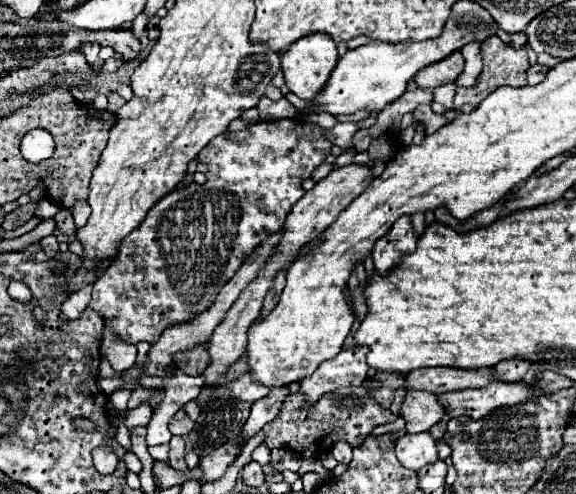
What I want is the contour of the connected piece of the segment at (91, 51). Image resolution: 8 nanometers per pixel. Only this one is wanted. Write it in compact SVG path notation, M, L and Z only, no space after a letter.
M84 43L84 45L78 47L78 51L86 57L86 63L88 63L94 71L100 71L102 59L98 57L98 51L100 51L100 45L98 45L98 43Z

